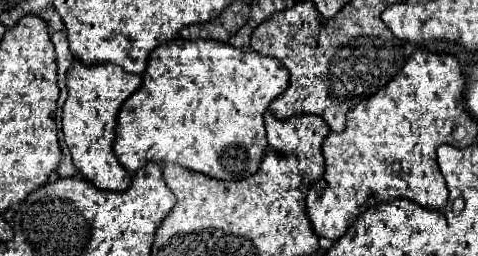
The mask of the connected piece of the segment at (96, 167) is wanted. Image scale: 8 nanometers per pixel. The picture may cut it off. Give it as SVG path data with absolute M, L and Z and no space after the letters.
M75 65L67 73L69 97L63 105L63 137L81 177L93 183L97 189L125 191L131 183L131 175L123 169L123 165L117 161L113 153L113 139L121 103L125 103L125 99L133 95L133 91L137 91L139 85L141 77L125 73L117 65Z

